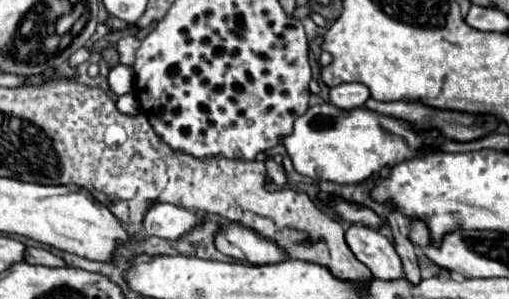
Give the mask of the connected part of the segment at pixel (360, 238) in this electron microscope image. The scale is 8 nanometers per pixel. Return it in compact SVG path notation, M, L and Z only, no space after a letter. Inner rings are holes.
M353 225L347 229L345 239L353 255L371 269L375 279L395 281L403 277L403 263L393 243L379 231L365 225Z

